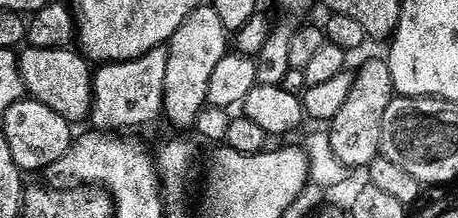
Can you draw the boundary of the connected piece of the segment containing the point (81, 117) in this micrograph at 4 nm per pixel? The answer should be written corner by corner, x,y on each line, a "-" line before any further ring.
52,48
42,52
27,52
18,55
19,74
23,77
26,91
34,101
45,104
67,122
86,123
95,104
93,66
78,49
58,50

